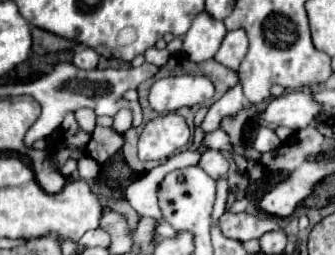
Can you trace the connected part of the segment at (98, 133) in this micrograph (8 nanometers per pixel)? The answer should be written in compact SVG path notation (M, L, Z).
M95 127L93 131L93 139L89 141L91 149L93 151L93 159L97 163L105 163L115 151L119 151L123 147L123 135L115 133L111 127L105 129L105 127Z

